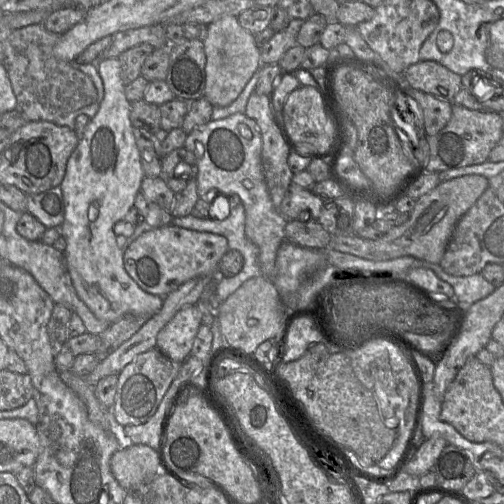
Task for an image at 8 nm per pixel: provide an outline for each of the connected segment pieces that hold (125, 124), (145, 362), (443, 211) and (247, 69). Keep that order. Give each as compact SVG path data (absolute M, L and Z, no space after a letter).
M118 58L104 59L97 64L97 69L104 85L104 97L99 103L99 110L84 129L77 147L67 161L66 173L59 186L65 206L64 221L59 230L60 235L66 240L66 249L63 254L79 298L99 320L113 324L127 314L151 318L161 310L164 298L142 290L124 268L124 252L135 239L145 232L144 226L139 218L138 223L124 226L125 230L122 235L117 235L114 227L134 206L145 174L133 134L130 119L131 102L125 96L120 61Z
M157 348L137 355L118 374L115 401L111 408L117 423L122 426L139 425L150 419L178 376L181 366L182 363L172 361Z
M478 174L441 181L433 190L416 200L409 219L405 223L392 228L379 239L364 239L355 233L332 236L329 248L373 261L412 256L429 263L440 264L456 224L488 187L489 179Z
M225 16L205 26L202 41L206 55L204 96L213 106L226 107L261 68L260 47L255 35L242 27L236 16Z

